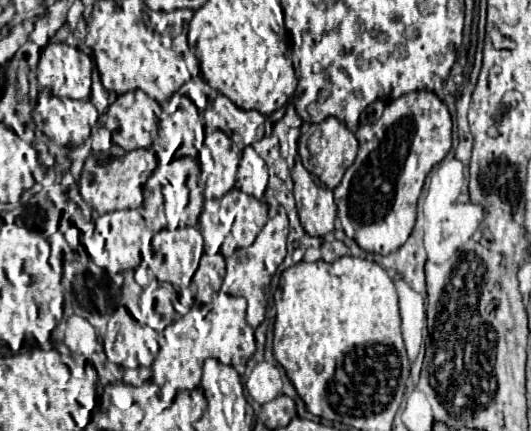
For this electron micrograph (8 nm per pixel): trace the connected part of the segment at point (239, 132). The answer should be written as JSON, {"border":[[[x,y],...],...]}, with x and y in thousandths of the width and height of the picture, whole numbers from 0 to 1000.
{"border":[[[412,218],[382,265],[386,295],[420,302],[454,348],[492,325],[499,311],[499,269],[492,260],[461,260],[420,218]]]}

